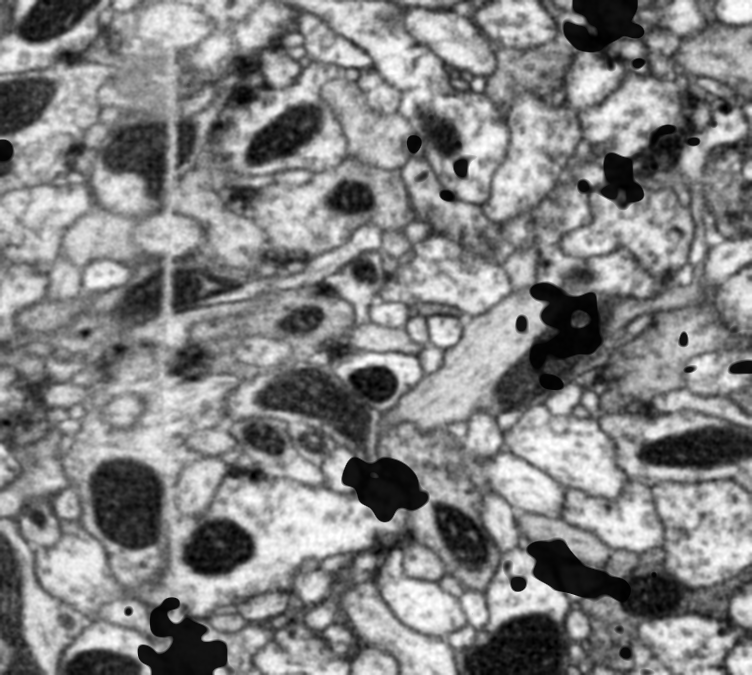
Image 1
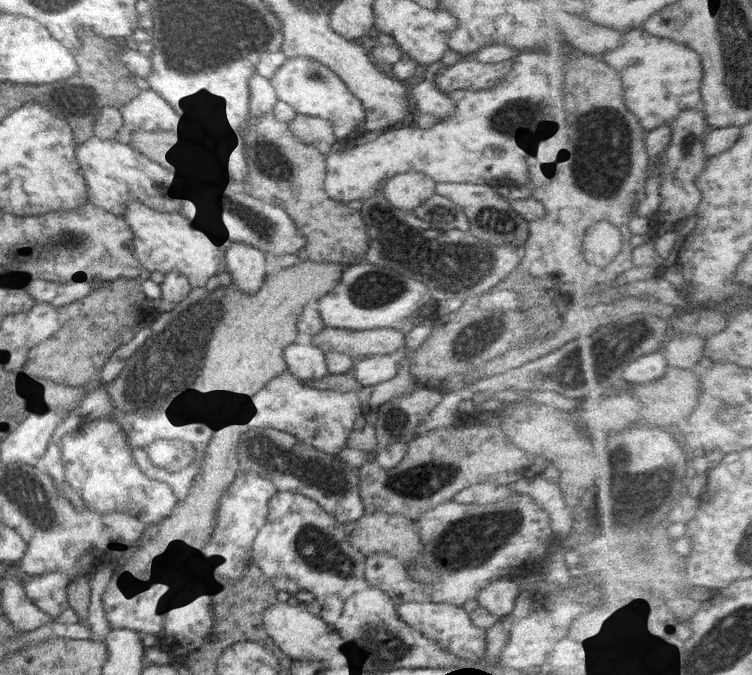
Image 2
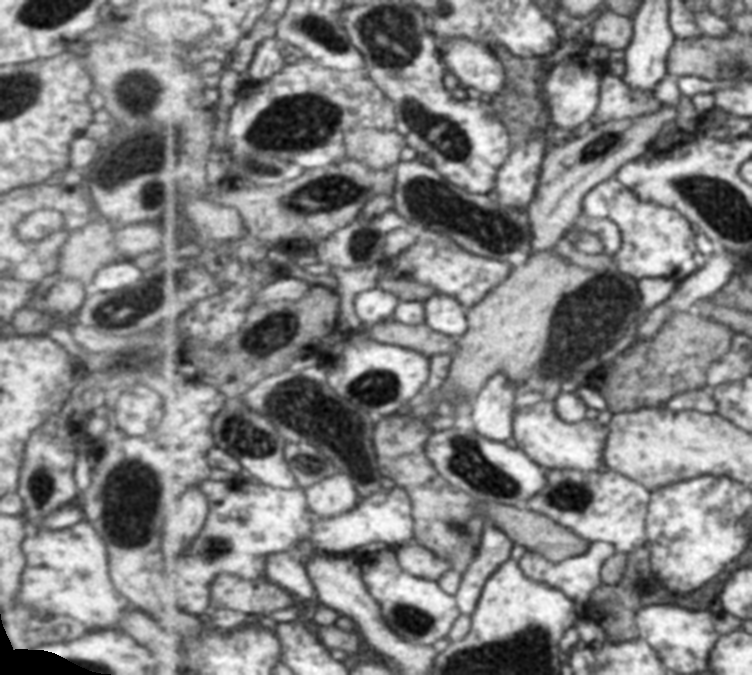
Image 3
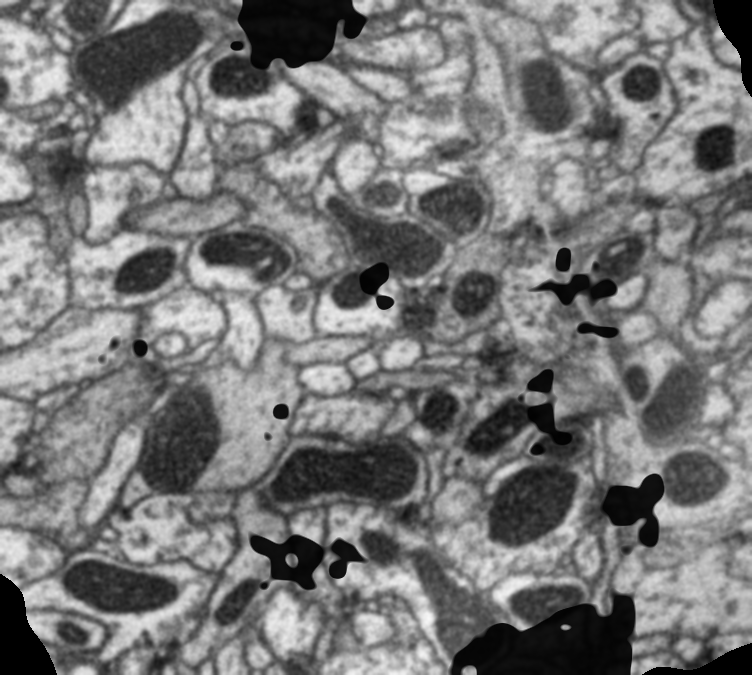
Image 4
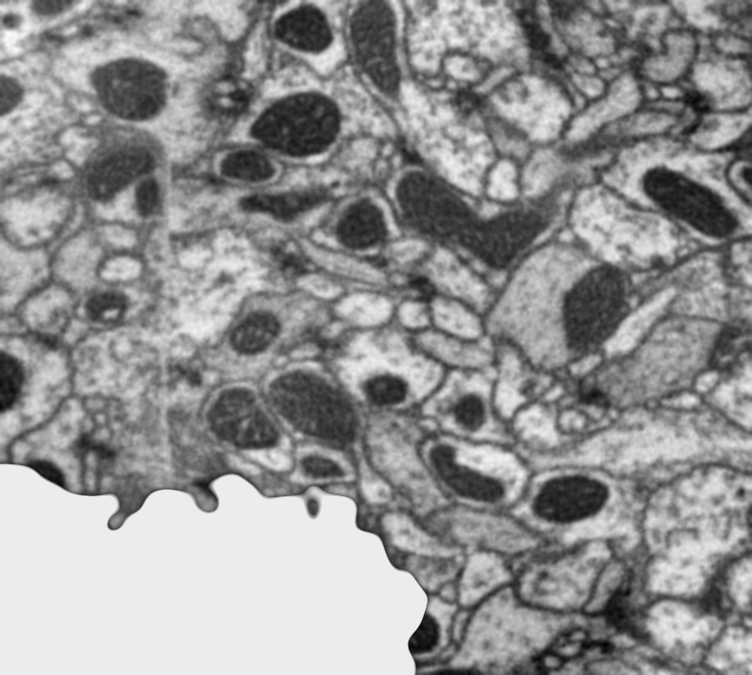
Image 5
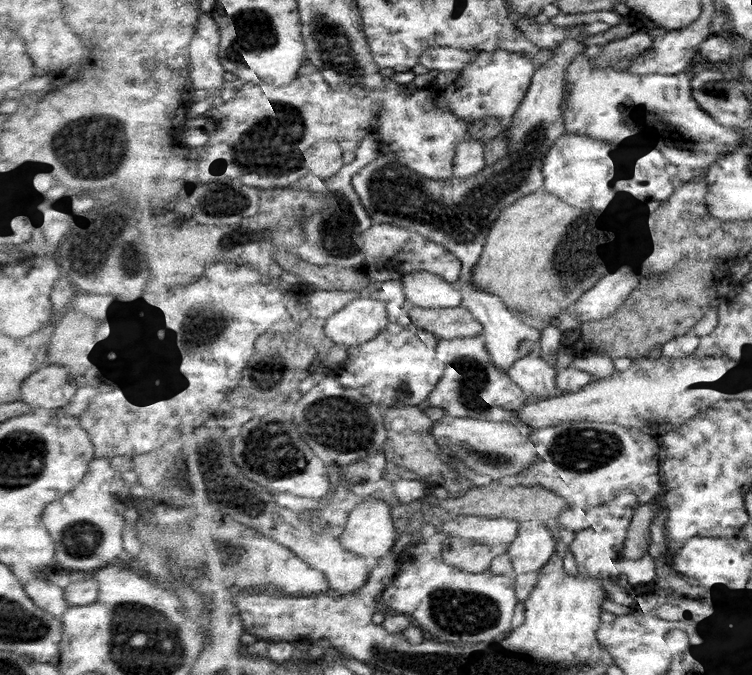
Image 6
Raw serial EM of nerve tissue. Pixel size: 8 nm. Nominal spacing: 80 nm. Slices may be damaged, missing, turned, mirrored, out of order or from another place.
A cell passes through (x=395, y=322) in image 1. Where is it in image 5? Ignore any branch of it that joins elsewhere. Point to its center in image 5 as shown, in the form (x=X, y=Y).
(x=363, y=310)

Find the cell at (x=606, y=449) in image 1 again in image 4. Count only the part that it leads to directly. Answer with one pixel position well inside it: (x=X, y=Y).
(x=199, y=320)

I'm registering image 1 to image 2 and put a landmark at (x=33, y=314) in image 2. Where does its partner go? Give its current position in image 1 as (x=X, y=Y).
(x=715, y=383)

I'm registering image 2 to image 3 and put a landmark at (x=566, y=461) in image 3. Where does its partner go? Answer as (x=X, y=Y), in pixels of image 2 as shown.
(x=175, y=228)

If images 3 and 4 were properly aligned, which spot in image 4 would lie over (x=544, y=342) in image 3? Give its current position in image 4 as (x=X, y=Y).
(x=216, y=397)

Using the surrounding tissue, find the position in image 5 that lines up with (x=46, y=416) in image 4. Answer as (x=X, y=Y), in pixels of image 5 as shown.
(x=700, y=383)

